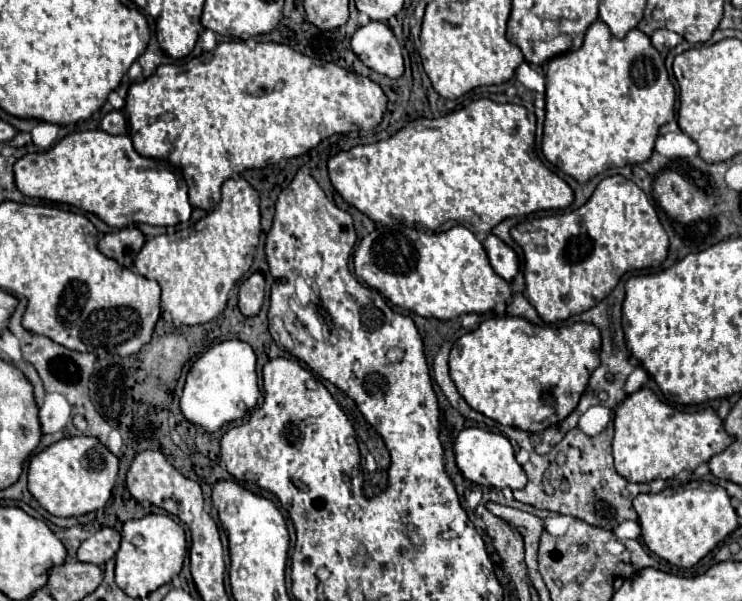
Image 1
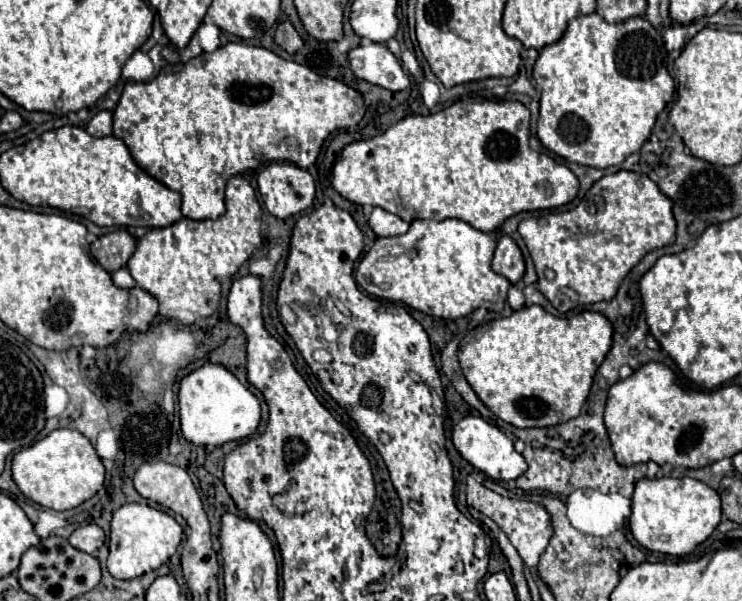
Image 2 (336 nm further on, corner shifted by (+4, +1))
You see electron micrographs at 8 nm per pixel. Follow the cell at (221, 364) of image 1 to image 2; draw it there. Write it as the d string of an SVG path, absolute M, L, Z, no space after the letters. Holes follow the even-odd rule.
M204 364L180 382L180 424L182 434L196 446L222 446L230 440L246 438L256 432L260 422L260 402L240 380L222 364Z

